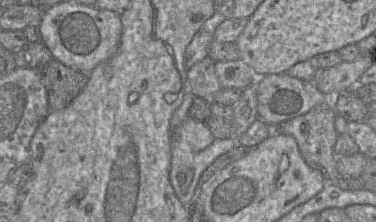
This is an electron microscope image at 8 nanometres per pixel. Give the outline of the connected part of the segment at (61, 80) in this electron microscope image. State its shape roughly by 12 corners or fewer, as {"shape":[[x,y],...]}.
{"shape":[[53,58],[40,72],[49,111],[68,106],[89,73]]}

